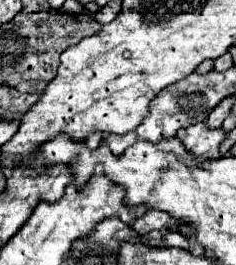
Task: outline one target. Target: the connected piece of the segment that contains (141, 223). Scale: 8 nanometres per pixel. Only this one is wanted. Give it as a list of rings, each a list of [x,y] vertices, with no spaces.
[[[148,209],[142,217],[138,217],[130,227],[136,231],[136,233],[150,233],[154,229],[166,229],[170,225],[170,215],[166,215],[164,211],[154,211],[154,209]]]

